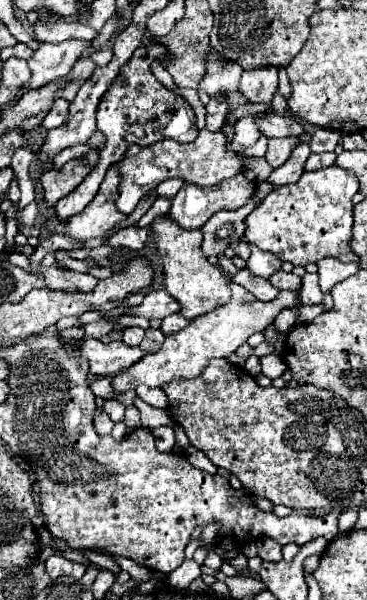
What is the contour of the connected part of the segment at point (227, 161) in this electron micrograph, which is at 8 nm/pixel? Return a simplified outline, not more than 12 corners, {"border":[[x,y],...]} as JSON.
{"border":[[222,132],[188,144],[130,144],[116,208],[130,214],[162,180],[214,186],[242,172]]}

